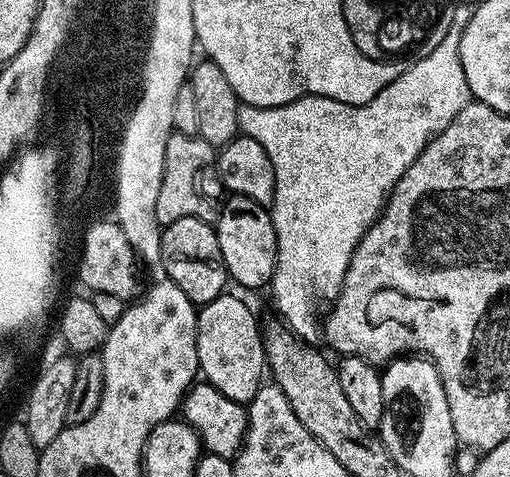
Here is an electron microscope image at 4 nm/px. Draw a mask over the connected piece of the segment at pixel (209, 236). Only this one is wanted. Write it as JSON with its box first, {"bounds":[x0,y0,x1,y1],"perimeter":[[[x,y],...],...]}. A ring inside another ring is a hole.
{"bounds":[161,218,229,306],"perimeter":[[[177,218],[177,222],[166,225],[163,228],[163,237],[161,238],[161,268],[167,273],[178,288],[191,300],[196,306],[202,306],[213,302],[213,298],[224,295],[226,284],[229,284],[227,267],[221,254],[219,245],[218,231],[212,225],[206,224],[201,218]]]}

